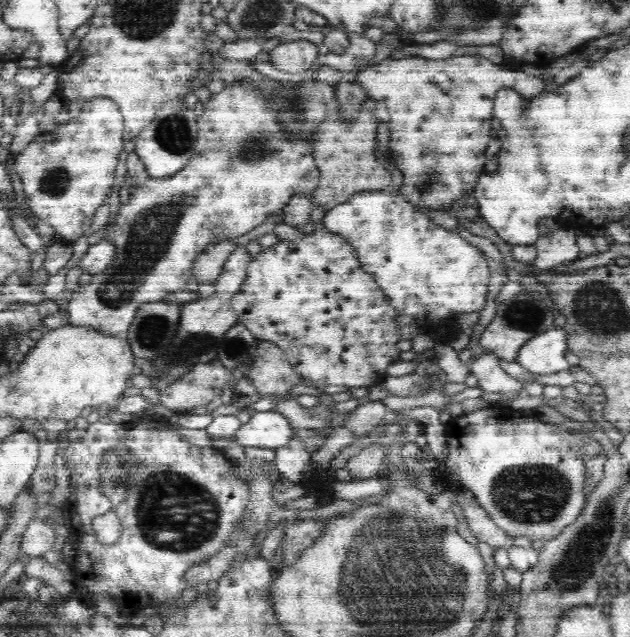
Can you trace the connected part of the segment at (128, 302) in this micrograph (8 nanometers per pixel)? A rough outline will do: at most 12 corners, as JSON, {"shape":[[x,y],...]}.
{"shape":[[250,81],[212,94],[194,155],[120,204],[114,260],[67,324],[125,335],[194,259],[320,173]]}

